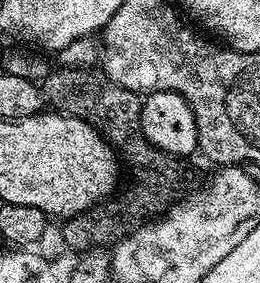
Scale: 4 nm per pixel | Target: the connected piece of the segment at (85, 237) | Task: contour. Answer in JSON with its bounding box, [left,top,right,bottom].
[43,67,185,251]

